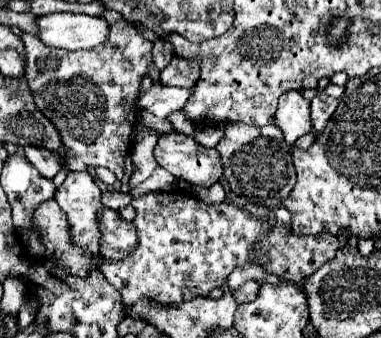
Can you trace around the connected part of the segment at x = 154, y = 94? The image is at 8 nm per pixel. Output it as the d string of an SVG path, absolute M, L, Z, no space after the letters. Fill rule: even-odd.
M158 83L152 85L150 91L140 91L138 105L142 109L148 109L160 119L166 119L172 111L184 109L192 95L192 89L180 89L180 87L160 87Z

